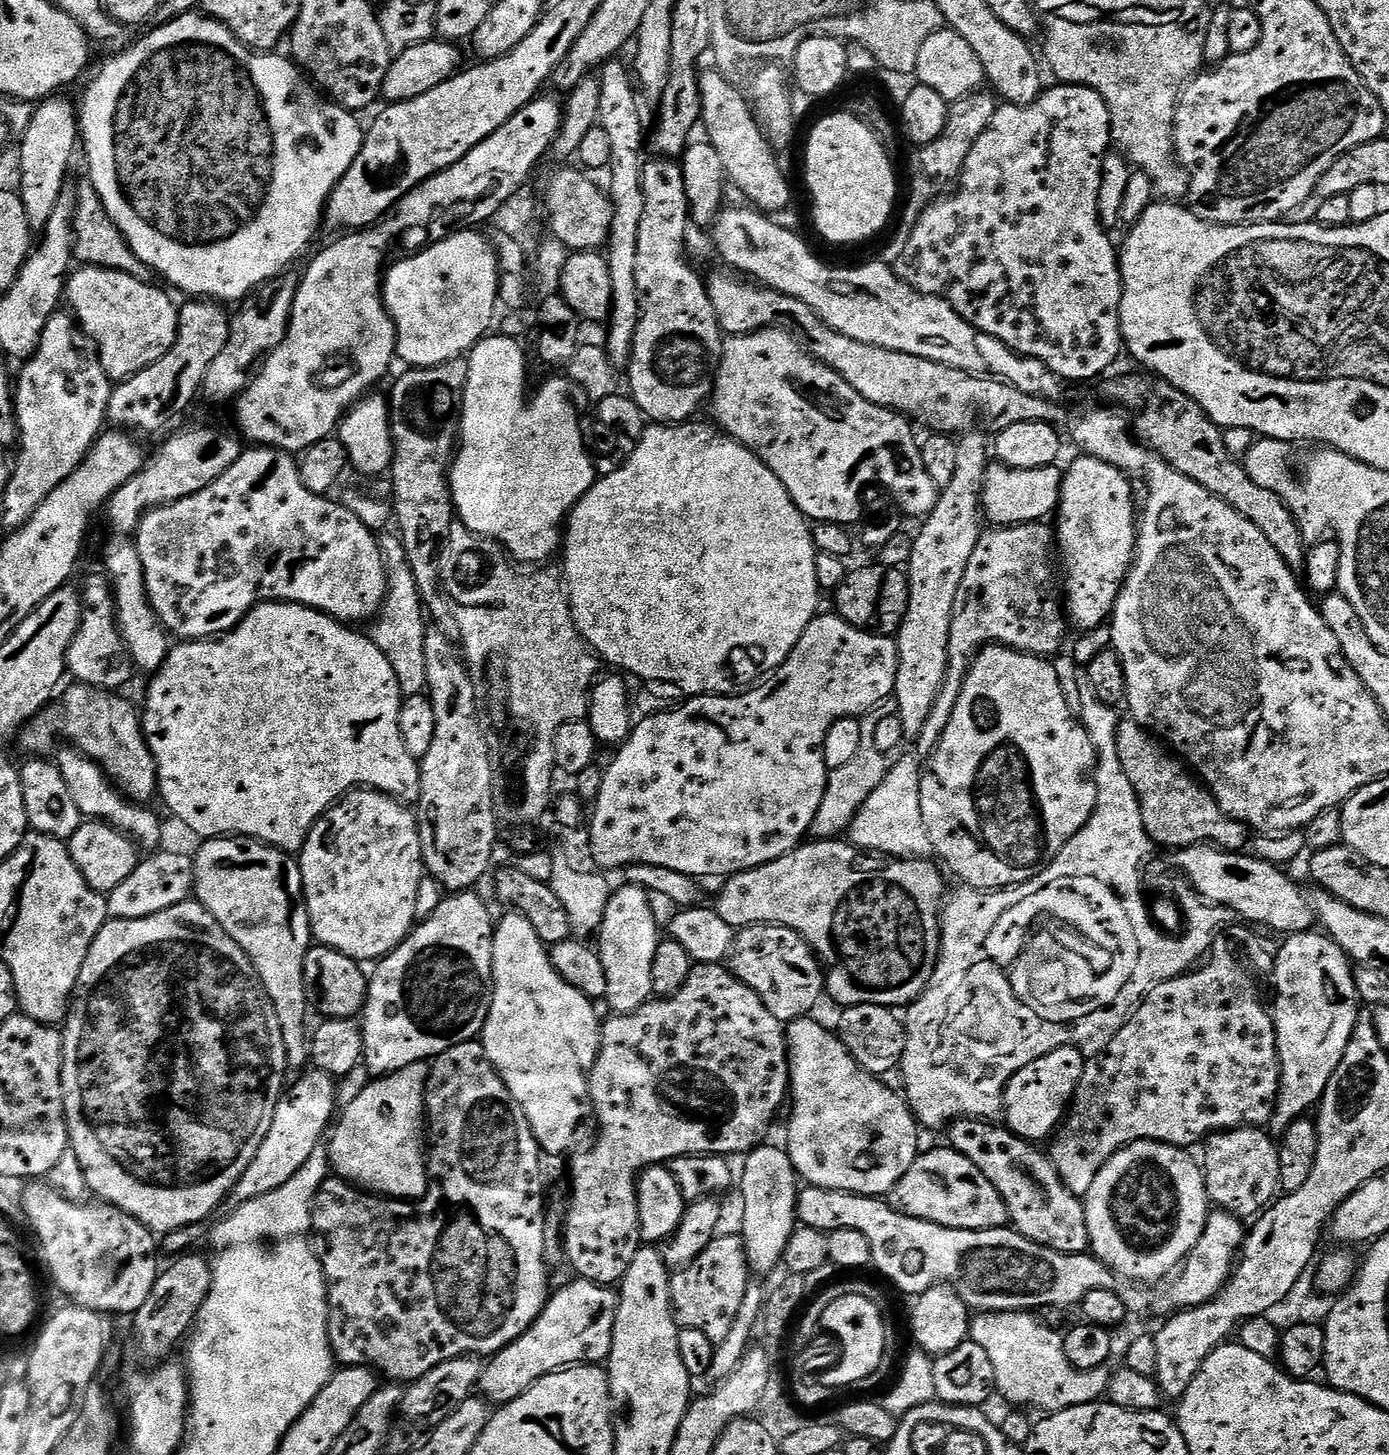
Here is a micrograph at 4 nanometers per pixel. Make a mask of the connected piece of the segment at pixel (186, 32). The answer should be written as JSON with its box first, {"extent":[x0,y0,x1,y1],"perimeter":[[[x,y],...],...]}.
{"extent":[78,14,365,302],"perimeter":[[[189,14],[177,16],[156,27],[160,28],[142,37],[133,48],[106,61],[104,69],[89,82],[84,97],[78,100],[78,136],[82,141],[82,152],[84,148],[88,155],[86,176],[92,181],[94,190],[98,190],[98,198],[126,238],[132,253],[147,268],[151,268],[157,277],[169,280],[178,291],[185,292],[188,298],[239,302],[261,284],[285,275],[291,269],[288,267],[307,250],[308,243],[316,236],[320,220],[322,224],[330,194],[346,170],[350,170],[354,158],[358,158],[365,129],[362,124],[360,128],[357,117],[347,108],[325,99],[310,83],[309,77],[287,55],[272,56],[276,54],[248,48],[215,18]]]}

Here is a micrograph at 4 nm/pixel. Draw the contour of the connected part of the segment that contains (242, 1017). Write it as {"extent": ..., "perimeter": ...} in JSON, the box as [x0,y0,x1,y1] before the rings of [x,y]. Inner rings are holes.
{"extent":[62,898,289,1234],"perimeter":[[[195,898],[183,900],[178,906],[170,906],[170,910],[162,910],[150,918],[109,919],[102,930],[98,930],[98,938],[94,938],[86,954],[72,1003],[68,1005],[68,1015],[62,1024],[62,1035],[62,1098],[64,1117],[68,1123],[68,1143],[70,1151],[78,1158],[87,1191],[93,1192],[97,1201],[121,1208],[146,1225],[153,1234],[167,1234],[180,1228],[201,1225],[202,1220],[226,1200],[242,1178],[255,1156],[255,1144],[274,1119],[282,1092],[281,1089],[264,1088],[264,1084],[275,1078],[276,1068],[280,1072],[289,1071],[282,1030],[242,946],[238,946],[238,942],[234,942],[234,938],[222,930],[220,923],[213,920],[212,915]]]}

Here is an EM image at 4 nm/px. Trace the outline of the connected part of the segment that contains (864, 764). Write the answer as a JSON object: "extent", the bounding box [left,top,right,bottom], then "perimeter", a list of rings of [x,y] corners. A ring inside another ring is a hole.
{"extent":[809,697,897,839],"perimeter":[[[888,697],[859,717],[861,725],[861,745],[851,761],[845,765],[831,769],[828,774],[827,788],[823,792],[822,804],[811,823],[809,837],[811,839],[835,839],[847,831],[853,818],[856,817],[866,798],[881,785],[882,779],[890,767],[887,755],[880,752],[874,742],[874,733],[882,718],[896,715],[897,702]]]}

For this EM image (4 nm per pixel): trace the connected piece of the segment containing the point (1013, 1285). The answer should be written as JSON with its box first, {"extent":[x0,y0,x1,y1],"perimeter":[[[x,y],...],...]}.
{"extent":[796,1186,1246,1318],"perimeter":[[[804,1186],[799,1189],[796,1197],[796,1214],[799,1223],[805,1228],[817,1228],[823,1232],[837,1232],[845,1228],[846,1230],[858,1230],[866,1238],[866,1242],[870,1242],[870,1250],[872,1251],[872,1264],[877,1268],[894,1287],[900,1292],[905,1292],[909,1298],[921,1296],[926,1290],[935,1288],[937,1286],[947,1286],[953,1288],[957,1294],[962,1298],[962,1302],[969,1310],[975,1310],[977,1313],[982,1312],[1028,1312],[1029,1310],[1037,1310],[1044,1306],[1054,1306],[1063,1310],[1070,1309],[1073,1306],[1079,1305],[1080,1301],[1084,1300],[1086,1294],[1090,1294],[1090,1290],[1116,1290],[1118,1298],[1122,1298],[1122,1302],[1126,1302],[1129,1313],[1136,1314],[1136,1312],[1153,1312],[1154,1315],[1160,1316],[1159,1318],[1167,1318],[1177,1312],[1184,1311],[1185,1308],[1200,1308],[1203,1304],[1208,1304],[1214,1299],[1215,1296],[1224,1288],[1225,1282],[1232,1276],[1232,1269],[1236,1267],[1236,1262],[1240,1254],[1240,1247],[1244,1244],[1246,1235],[1246,1224],[1241,1217],[1235,1216],[1232,1212],[1225,1212],[1223,1210],[1212,1210],[1208,1213],[1208,1221],[1206,1222],[1206,1230],[1202,1230],[1202,1238],[1198,1238],[1198,1246],[1194,1246],[1194,1250],[1190,1250],[1190,1254],[1184,1257],[1179,1269],[1176,1281],[1167,1288],[1167,1283],[1157,1282],[1151,1286],[1145,1286],[1135,1282],[1129,1282],[1123,1278],[1118,1279],[1116,1273],[1112,1272],[1101,1260],[1097,1260],[1091,1254],[1081,1254],[1078,1256],[1068,1256],[1065,1252],[1055,1252],[1049,1248],[1043,1248],[1041,1244],[1030,1242],[1019,1232],[1013,1230],[1011,1227],[1005,1226],[1002,1228],[987,1228],[981,1232],[974,1230],[954,1230],[946,1226],[938,1226],[934,1222],[926,1222],[918,1218],[910,1218],[906,1214],[898,1214],[892,1205],[885,1202],[883,1199],[874,1196],[856,1196],[852,1192],[839,1192],[838,1190],[830,1190],[829,1188],[813,1188],[811,1186]]]}

